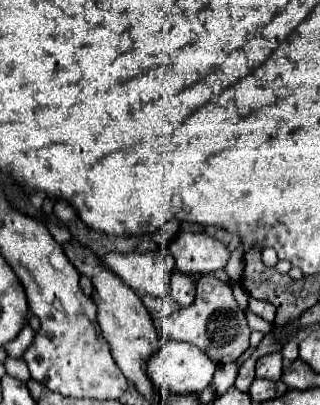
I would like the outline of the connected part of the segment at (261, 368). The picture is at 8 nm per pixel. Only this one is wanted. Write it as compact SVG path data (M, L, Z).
M269 353L257 361L257 377L279 381L283 375L283 359L281 353Z

